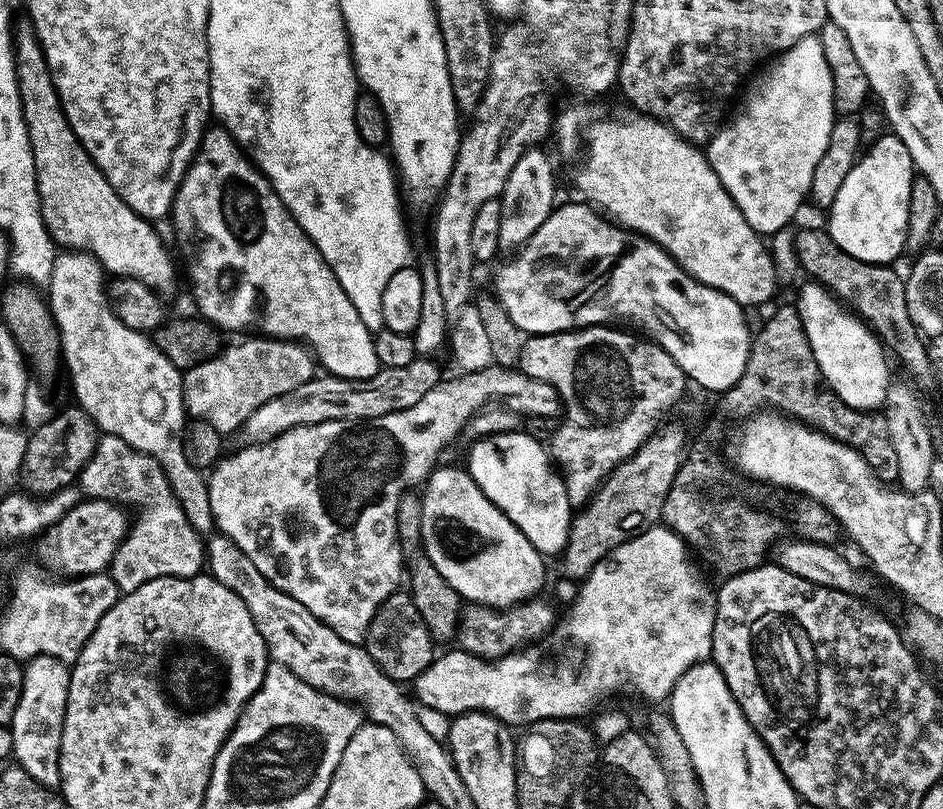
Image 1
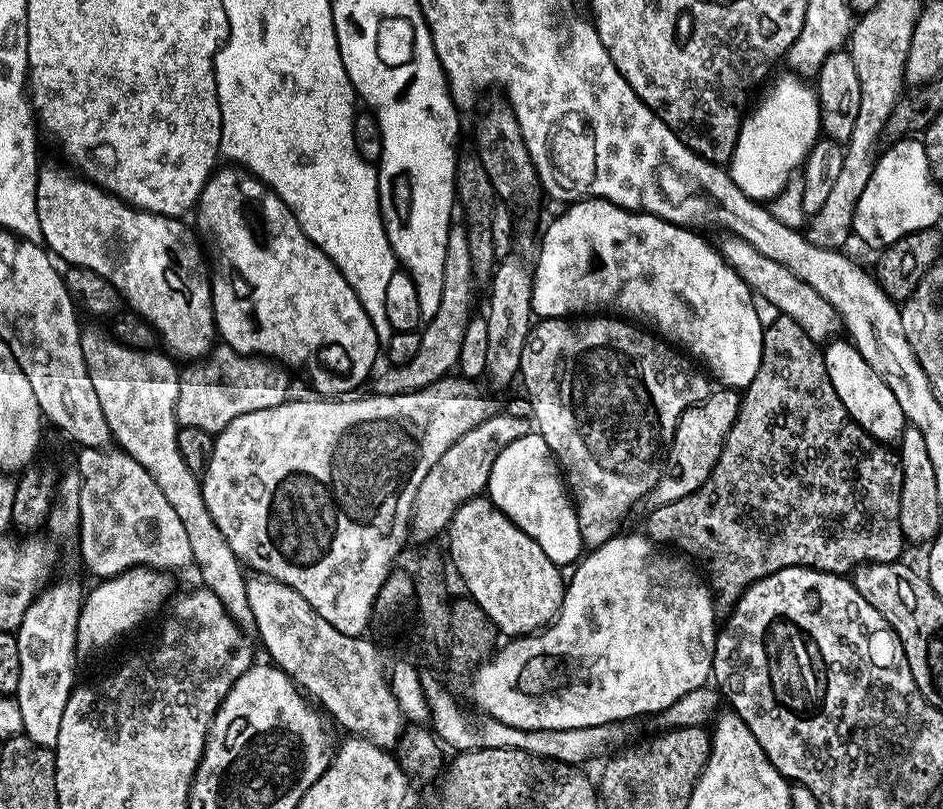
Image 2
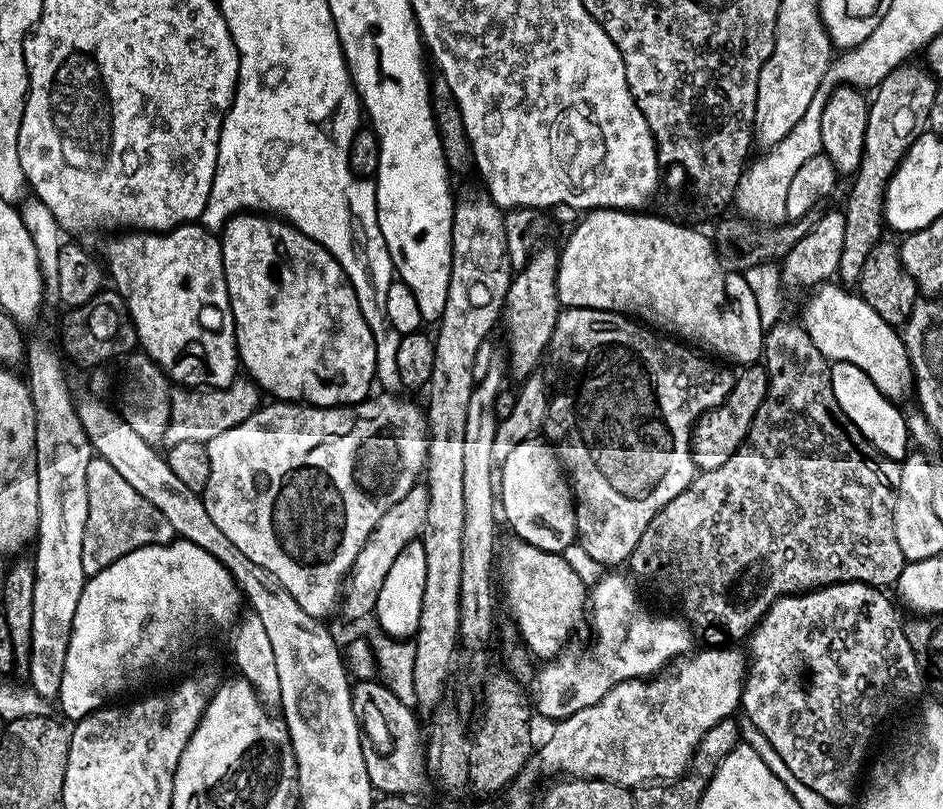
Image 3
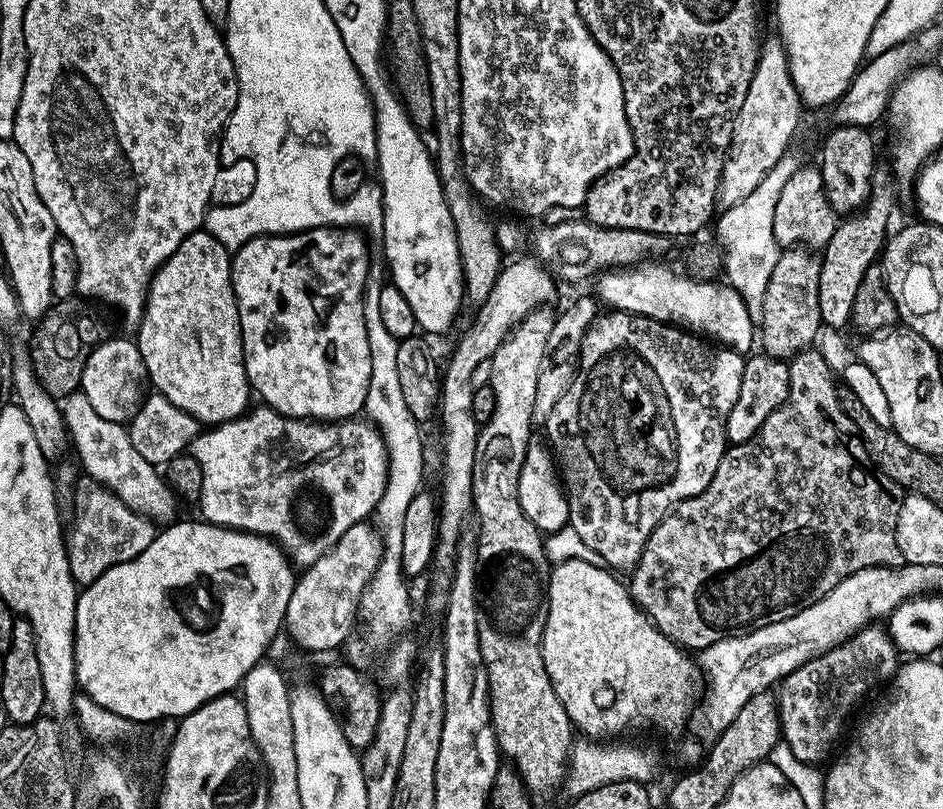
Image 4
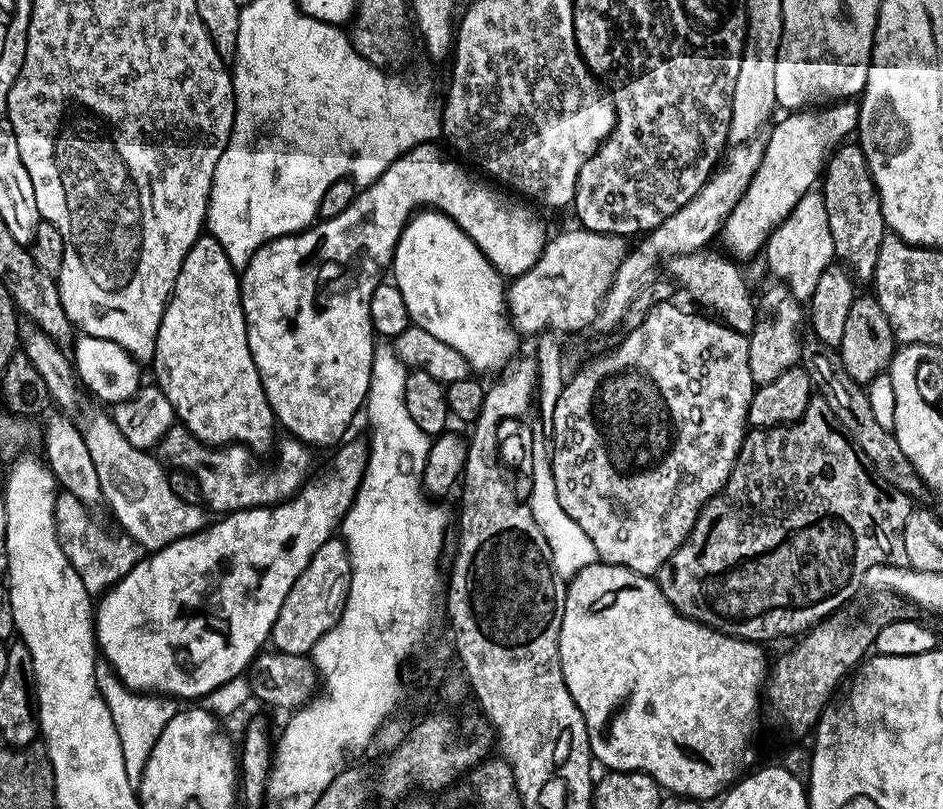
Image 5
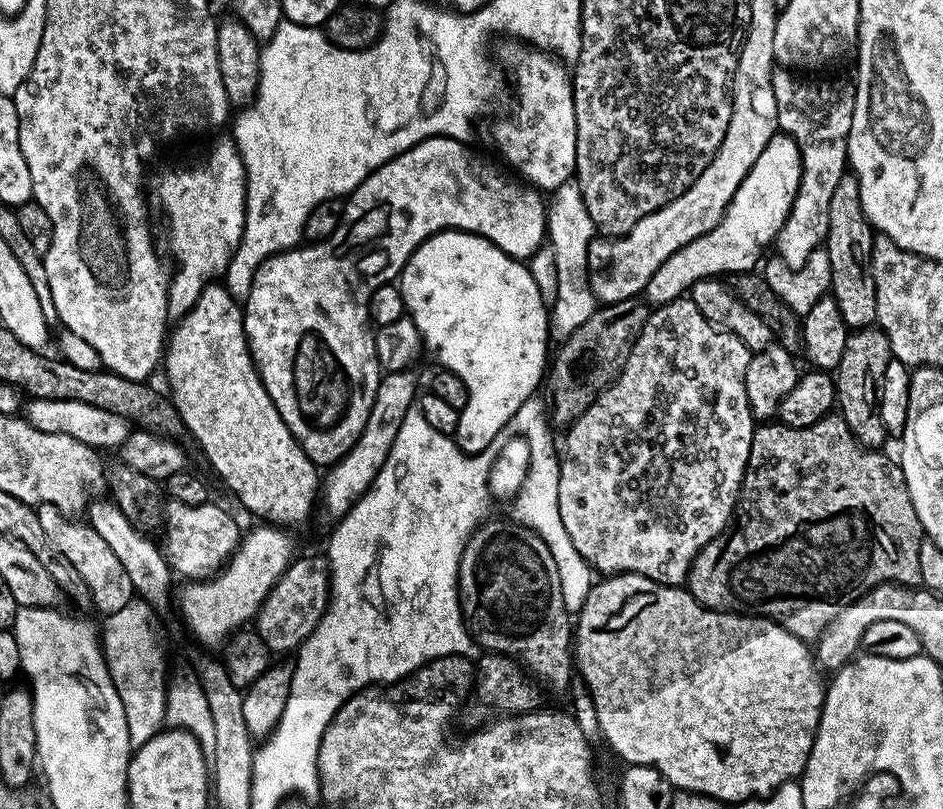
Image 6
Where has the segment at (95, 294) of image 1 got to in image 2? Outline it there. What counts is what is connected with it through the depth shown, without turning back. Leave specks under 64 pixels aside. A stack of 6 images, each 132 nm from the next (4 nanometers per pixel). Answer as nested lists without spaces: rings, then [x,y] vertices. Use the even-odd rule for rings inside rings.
[[[85,327],[80,333],[80,341],[82,358],[86,362],[90,382],[94,382],[111,439],[117,440],[119,451],[142,465],[146,474],[158,482],[158,490],[166,494],[166,502],[170,502],[174,514],[178,514],[186,529],[186,538],[190,538],[192,564],[200,571],[199,583],[216,595],[218,602],[222,602],[237,624],[251,625],[253,618],[246,598],[245,569],[234,550],[230,550],[230,542],[226,542],[214,518],[210,518],[210,510],[206,510],[201,477],[192,473],[186,462],[182,462],[182,454],[178,454],[178,368],[171,364],[173,361],[167,355],[159,356],[159,351],[139,352],[127,348],[107,331],[104,332]]]

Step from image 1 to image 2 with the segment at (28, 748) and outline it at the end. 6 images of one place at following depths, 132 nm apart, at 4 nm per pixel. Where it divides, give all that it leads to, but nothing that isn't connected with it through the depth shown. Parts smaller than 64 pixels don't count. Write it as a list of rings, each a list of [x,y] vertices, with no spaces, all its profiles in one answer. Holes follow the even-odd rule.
[[[72,580],[51,584],[32,599],[32,605],[15,631],[22,662],[15,699],[22,714],[23,735],[43,748],[55,749],[58,730],[62,727],[62,710],[66,710],[66,702],[77,683],[76,631],[86,592]]]

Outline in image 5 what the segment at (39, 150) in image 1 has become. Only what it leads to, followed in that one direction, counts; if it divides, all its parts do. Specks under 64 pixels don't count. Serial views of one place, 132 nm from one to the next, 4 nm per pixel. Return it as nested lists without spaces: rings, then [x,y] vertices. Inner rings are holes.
[[[201,234],[196,239],[182,262],[182,270],[178,270],[178,278],[158,330],[154,367],[155,383],[164,391],[170,406],[176,411],[177,421],[189,428],[203,444],[243,444],[256,454],[273,447],[277,439],[278,421],[250,354],[248,323],[240,301],[240,278],[230,258],[226,258],[226,250],[222,250],[220,243],[210,234]]]

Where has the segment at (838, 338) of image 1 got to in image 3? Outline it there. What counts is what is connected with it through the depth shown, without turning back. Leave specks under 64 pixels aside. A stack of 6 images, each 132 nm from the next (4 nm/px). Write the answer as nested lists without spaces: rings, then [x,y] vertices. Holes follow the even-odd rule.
[[[845,360],[831,365],[830,382],[834,390],[834,398],[838,398],[838,406],[842,406],[842,414],[858,426],[858,430],[886,458],[897,462],[903,461],[910,452],[910,437],[905,413],[896,409],[897,405],[870,382],[870,378],[859,368]]]

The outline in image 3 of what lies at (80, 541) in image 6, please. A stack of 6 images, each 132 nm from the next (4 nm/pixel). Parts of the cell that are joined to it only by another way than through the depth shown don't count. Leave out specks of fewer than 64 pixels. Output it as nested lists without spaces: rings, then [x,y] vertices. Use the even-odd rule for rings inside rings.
[[[93,455],[90,466],[86,466],[86,530],[82,538],[82,570],[85,577],[106,570],[110,562],[118,562],[118,558],[130,554],[130,550],[151,544],[168,544],[172,539],[174,533],[166,517],[154,506],[150,506],[150,502],[146,502],[146,498],[142,498],[142,494],[138,494],[138,490],[134,490],[134,486],[130,486],[130,482],[126,482],[126,478],[122,478],[114,466],[110,466],[110,462]]]

